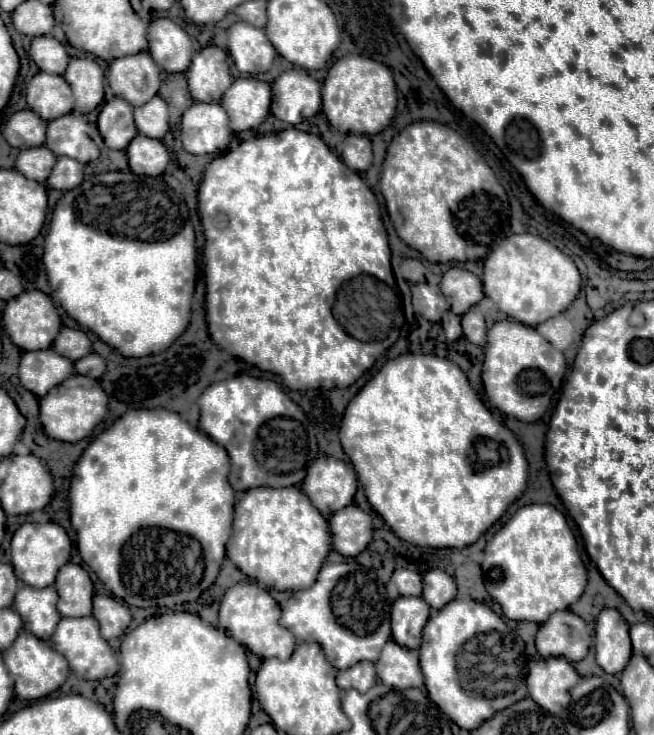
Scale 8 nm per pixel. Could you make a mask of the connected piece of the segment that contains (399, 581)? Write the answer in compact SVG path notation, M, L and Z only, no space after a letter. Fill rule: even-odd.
M395 569L393 583L397 585L401 595L421 595L421 575L409 569Z

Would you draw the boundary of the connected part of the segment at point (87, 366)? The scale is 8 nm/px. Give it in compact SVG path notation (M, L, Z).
M89 353L87 357L75 361L75 371L79 375L87 375L87 377L99 379L105 373L105 361L97 353Z

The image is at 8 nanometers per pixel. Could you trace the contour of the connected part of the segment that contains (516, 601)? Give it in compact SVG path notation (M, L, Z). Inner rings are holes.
M525 505L493 535L485 547L483 559L483 579L489 595L501 605L503 615L513 621L535 621L543 623L547 617L559 609L569 609L575 603L587 585L587 571L577 553L577 541L573 531L567 525L563 513L553 505Z

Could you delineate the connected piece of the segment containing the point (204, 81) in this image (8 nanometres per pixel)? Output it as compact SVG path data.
M215 45L203 47L199 53L195 53L191 67L187 69L185 75L187 75L187 85L189 85L189 91L191 91L191 97L195 101L215 101L215 103L219 103L223 93L233 83L233 77L231 77L231 71L229 71L229 57L221 47L215 47Z

